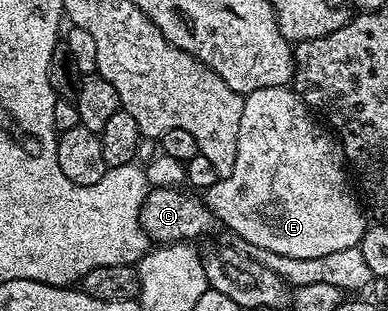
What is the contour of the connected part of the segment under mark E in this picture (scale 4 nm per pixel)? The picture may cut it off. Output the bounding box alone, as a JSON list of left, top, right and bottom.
[203,85,369,258]

